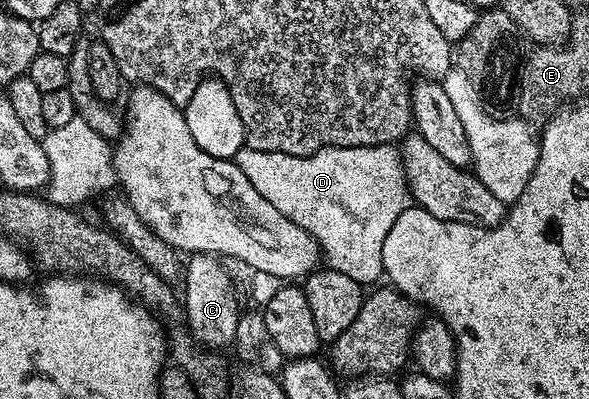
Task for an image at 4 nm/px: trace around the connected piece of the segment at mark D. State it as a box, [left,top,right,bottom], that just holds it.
[235,144,411,286]

